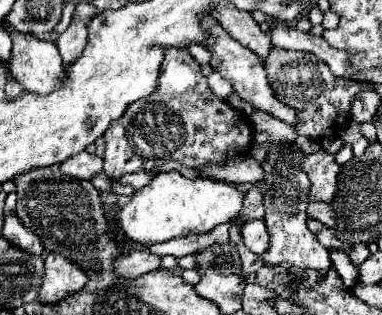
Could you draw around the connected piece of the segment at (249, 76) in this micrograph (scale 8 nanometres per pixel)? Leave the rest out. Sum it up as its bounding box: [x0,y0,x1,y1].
[204,17,298,127]

